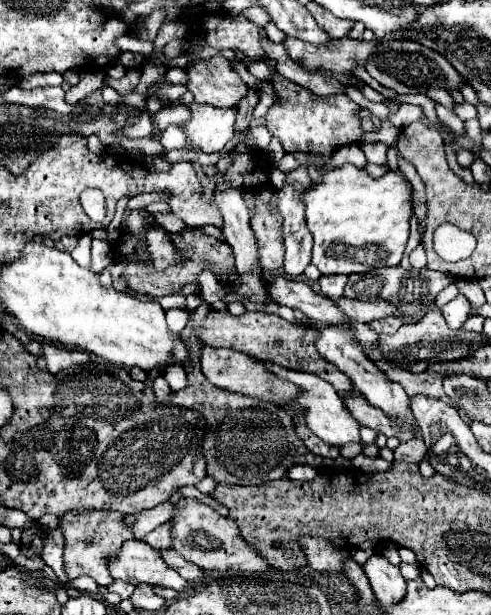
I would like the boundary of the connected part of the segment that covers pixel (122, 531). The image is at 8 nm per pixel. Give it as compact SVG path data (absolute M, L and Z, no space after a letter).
M89 509L83 513L77 513L77 511L65 513L59 519L59 529L65 537L65 571L69 579L75 579L79 575L91 575L103 587L115 581L109 575L111 557L119 553L125 541L135 539L135 535L131 533L131 525L125 523L125 515L115 511L103 511L103 509Z

